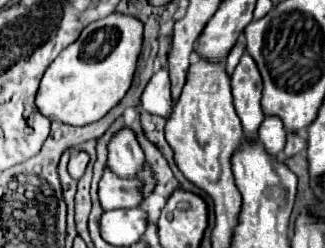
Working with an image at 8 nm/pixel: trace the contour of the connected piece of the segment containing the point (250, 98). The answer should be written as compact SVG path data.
M244 54L232 74L232 96L238 118L242 120L244 136L256 136L256 130L264 118L260 98L262 98L262 76L256 68L252 56Z

